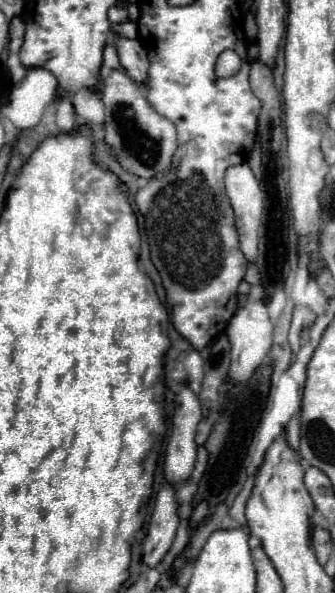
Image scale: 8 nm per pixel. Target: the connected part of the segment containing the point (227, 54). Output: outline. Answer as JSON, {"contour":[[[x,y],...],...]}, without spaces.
{"contour":[[[223,51],[217,59],[217,65],[215,65],[215,73],[217,77],[231,77],[239,71],[241,67],[241,59],[235,51]]]}

